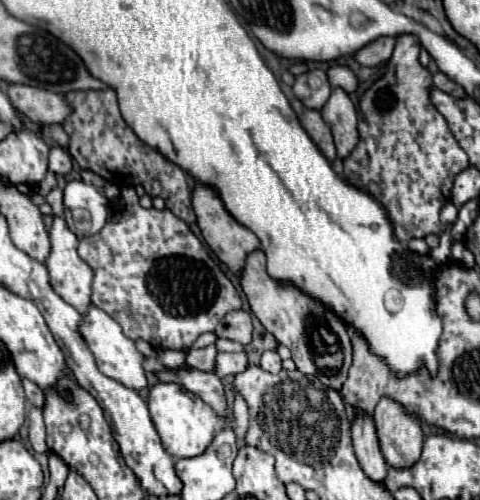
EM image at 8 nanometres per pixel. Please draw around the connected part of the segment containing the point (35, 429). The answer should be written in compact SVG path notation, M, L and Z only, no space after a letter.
M37 406L29 408L29 442L35 452L49 454L49 448L45 444L45 422L43 422L43 414Z

